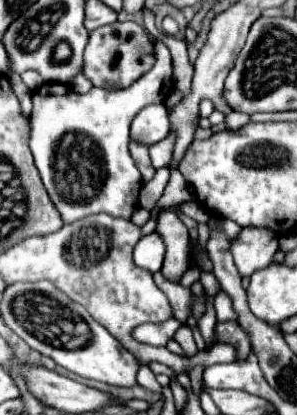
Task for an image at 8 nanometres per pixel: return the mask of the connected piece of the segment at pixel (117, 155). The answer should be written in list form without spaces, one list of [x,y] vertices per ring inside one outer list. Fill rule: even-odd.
[[[155,40],[153,48],[157,56],[153,68],[145,76],[137,78],[129,88],[115,88],[115,90],[91,88],[87,94],[77,94],[65,84],[43,84],[33,92],[29,146],[35,158],[35,166],[43,180],[43,186],[65,224],[99,212],[131,220],[131,214],[139,206],[139,190],[143,180],[129,154],[129,124],[141,108],[165,102],[165,98],[173,90],[169,48],[161,40]]]

